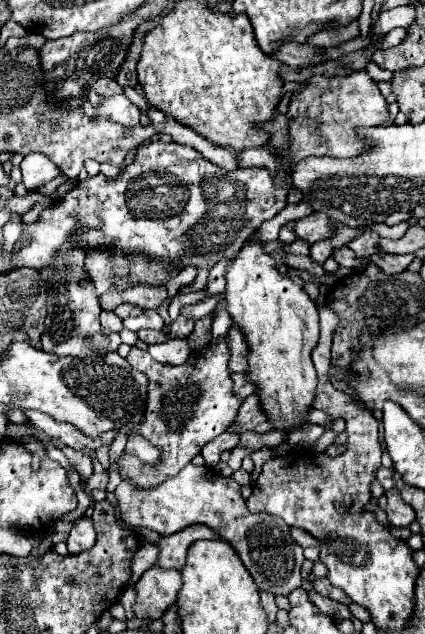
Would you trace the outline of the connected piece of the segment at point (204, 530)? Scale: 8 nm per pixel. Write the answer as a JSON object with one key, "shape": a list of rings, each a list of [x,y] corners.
{"shape":[[[197,524],[197,526],[187,526],[181,532],[175,532],[171,536],[161,538],[159,542],[155,542],[159,546],[159,558],[157,558],[155,566],[181,568],[185,564],[189,544],[193,544],[195,540],[203,540],[203,538],[219,538],[219,536],[215,530]]]}

